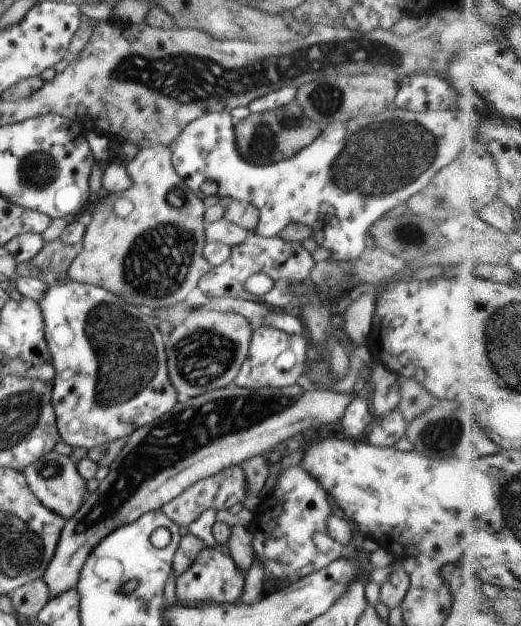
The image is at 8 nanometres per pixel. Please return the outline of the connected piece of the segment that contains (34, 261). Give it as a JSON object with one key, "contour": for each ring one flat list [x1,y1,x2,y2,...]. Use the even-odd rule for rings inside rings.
{"contour":[[59,238,46,242,35,257,16,266,16,274,33,276,47,285,66,281,67,271,74,261,76,251,77,246,65,243]]}

